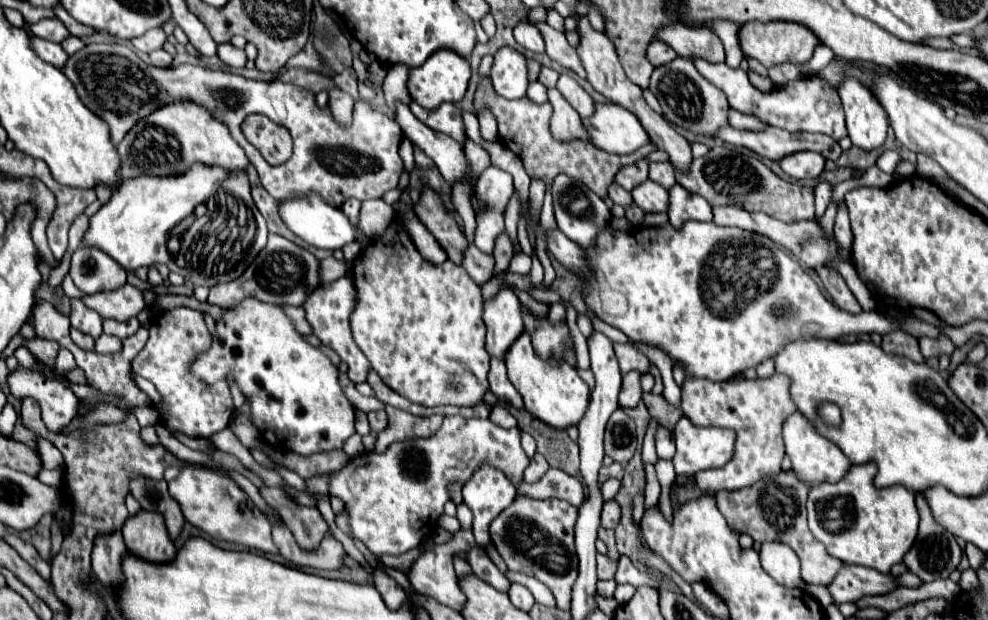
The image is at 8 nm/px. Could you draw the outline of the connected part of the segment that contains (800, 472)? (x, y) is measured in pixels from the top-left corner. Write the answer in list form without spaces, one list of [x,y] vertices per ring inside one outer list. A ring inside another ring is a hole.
[[[798,411],[786,419],[782,435],[784,435],[784,445],[786,445],[786,455],[792,461],[792,469],[796,473],[796,477],[800,477],[810,487],[818,485],[820,481],[836,483],[852,467],[850,459],[840,449],[836,449],[836,445],[832,445],[832,441],[826,441],[824,437],[820,437],[814,431],[814,427],[808,423],[808,419],[804,419],[804,415],[800,415]]]

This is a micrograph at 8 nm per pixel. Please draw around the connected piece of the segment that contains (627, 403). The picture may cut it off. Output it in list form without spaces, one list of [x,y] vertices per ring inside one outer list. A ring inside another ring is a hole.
[[[630,371],[630,373],[624,375],[622,389],[620,389],[620,397],[618,397],[618,405],[620,405],[622,409],[630,409],[630,407],[636,407],[640,399],[642,399],[640,373]]]

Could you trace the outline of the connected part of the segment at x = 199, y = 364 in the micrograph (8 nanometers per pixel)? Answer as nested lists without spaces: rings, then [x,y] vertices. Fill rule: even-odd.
[[[252,297],[238,301],[222,315],[222,319],[216,321],[210,349],[200,353],[200,357],[190,363],[188,371],[206,385],[232,379],[250,403],[250,421],[258,429],[260,439],[274,449],[310,457],[314,453],[342,449],[344,441],[356,433],[354,407],[338,383],[338,367],[320,349],[306,343],[306,339],[296,331],[292,319],[284,315],[278,305],[262,303]]]

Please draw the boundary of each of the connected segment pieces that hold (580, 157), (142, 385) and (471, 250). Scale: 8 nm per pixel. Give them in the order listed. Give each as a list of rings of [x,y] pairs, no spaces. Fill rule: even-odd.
[[[484,79],[480,85],[478,85],[478,91],[476,91],[476,99],[474,99],[474,107],[480,109],[480,107],[486,107],[490,105],[492,113],[496,115],[496,121],[498,121],[498,139],[500,143],[514,151],[524,167],[526,167],[526,173],[532,177],[532,179],[542,179],[546,183],[546,187],[552,183],[552,179],[558,175],[558,173],[566,173],[570,177],[576,177],[580,181],[584,181],[586,185],[590,185],[600,197],[606,197],[608,195],[608,185],[610,181],[614,179],[614,175],[618,173],[618,169],[622,165],[630,165],[630,163],[636,163],[638,159],[646,157],[648,153],[656,151],[656,145],[648,143],[640,149],[636,149],[636,153],[628,153],[628,155],[610,155],[610,153],[604,153],[600,149],[596,149],[594,145],[590,145],[588,141],[582,141],[582,139],[572,139],[572,141],[558,141],[552,137],[550,133],[550,117],[552,117],[552,105],[550,103],[544,103],[544,105],[536,105],[532,101],[528,101],[526,97],[518,99],[518,101],[508,101],[504,97],[500,97],[490,79]]]
[[[132,371],[132,377],[136,381],[138,387],[143,392],[145,392],[150,397],[150,399],[152,399],[152,402],[154,404],[158,403],[162,399],[161,395],[159,394],[159,392],[156,390],[156,388],[151,382],[137,375],[133,371]]]
[[[468,245],[462,253],[462,267],[466,273],[478,283],[484,285],[486,279],[492,279],[492,269],[494,269],[494,259],[486,253],[482,253],[476,245]]]

